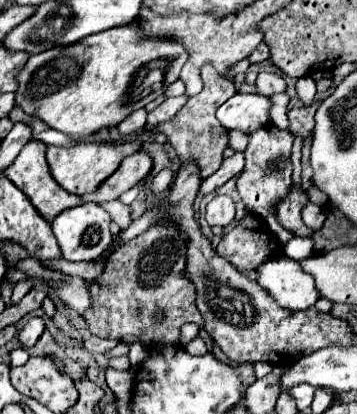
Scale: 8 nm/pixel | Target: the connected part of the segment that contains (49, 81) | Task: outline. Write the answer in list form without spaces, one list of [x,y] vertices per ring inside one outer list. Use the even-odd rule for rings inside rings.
[[[130,23],[90,35],[68,47],[52,47],[32,55],[26,67],[18,73],[20,87],[16,91],[16,105],[28,115],[46,121],[52,129],[70,135],[72,139],[84,139],[102,127],[118,125],[120,119],[126,119],[132,111],[146,107],[180,77],[180,71],[188,61],[188,51],[184,51],[176,39],[168,41],[170,43],[160,43],[160,39],[140,39],[140,27],[132,27]]]

